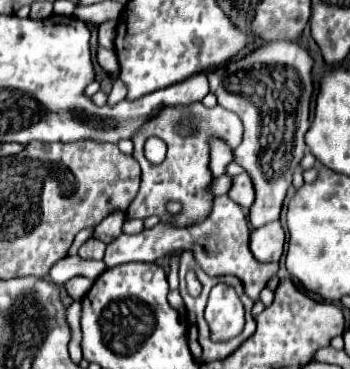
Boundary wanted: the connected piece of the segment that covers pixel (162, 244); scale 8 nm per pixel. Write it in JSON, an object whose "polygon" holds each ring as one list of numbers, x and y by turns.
{"polygon":[[227,195,213,199,211,211,207,219,201,223,187,225,187,227,177,227,175,223,157,223,155,227,145,229,139,235,121,233,115,241,107,245,103,261,107,267,115,267,129,261,157,261,163,257,177,255,181,251,191,251,197,265,211,277,219,277,219,275,239,277,245,283,245,291,253,301,259,299,259,291,279,271,279,263,259,263,251,255,247,217,243,209,237,203,233,203]]}

